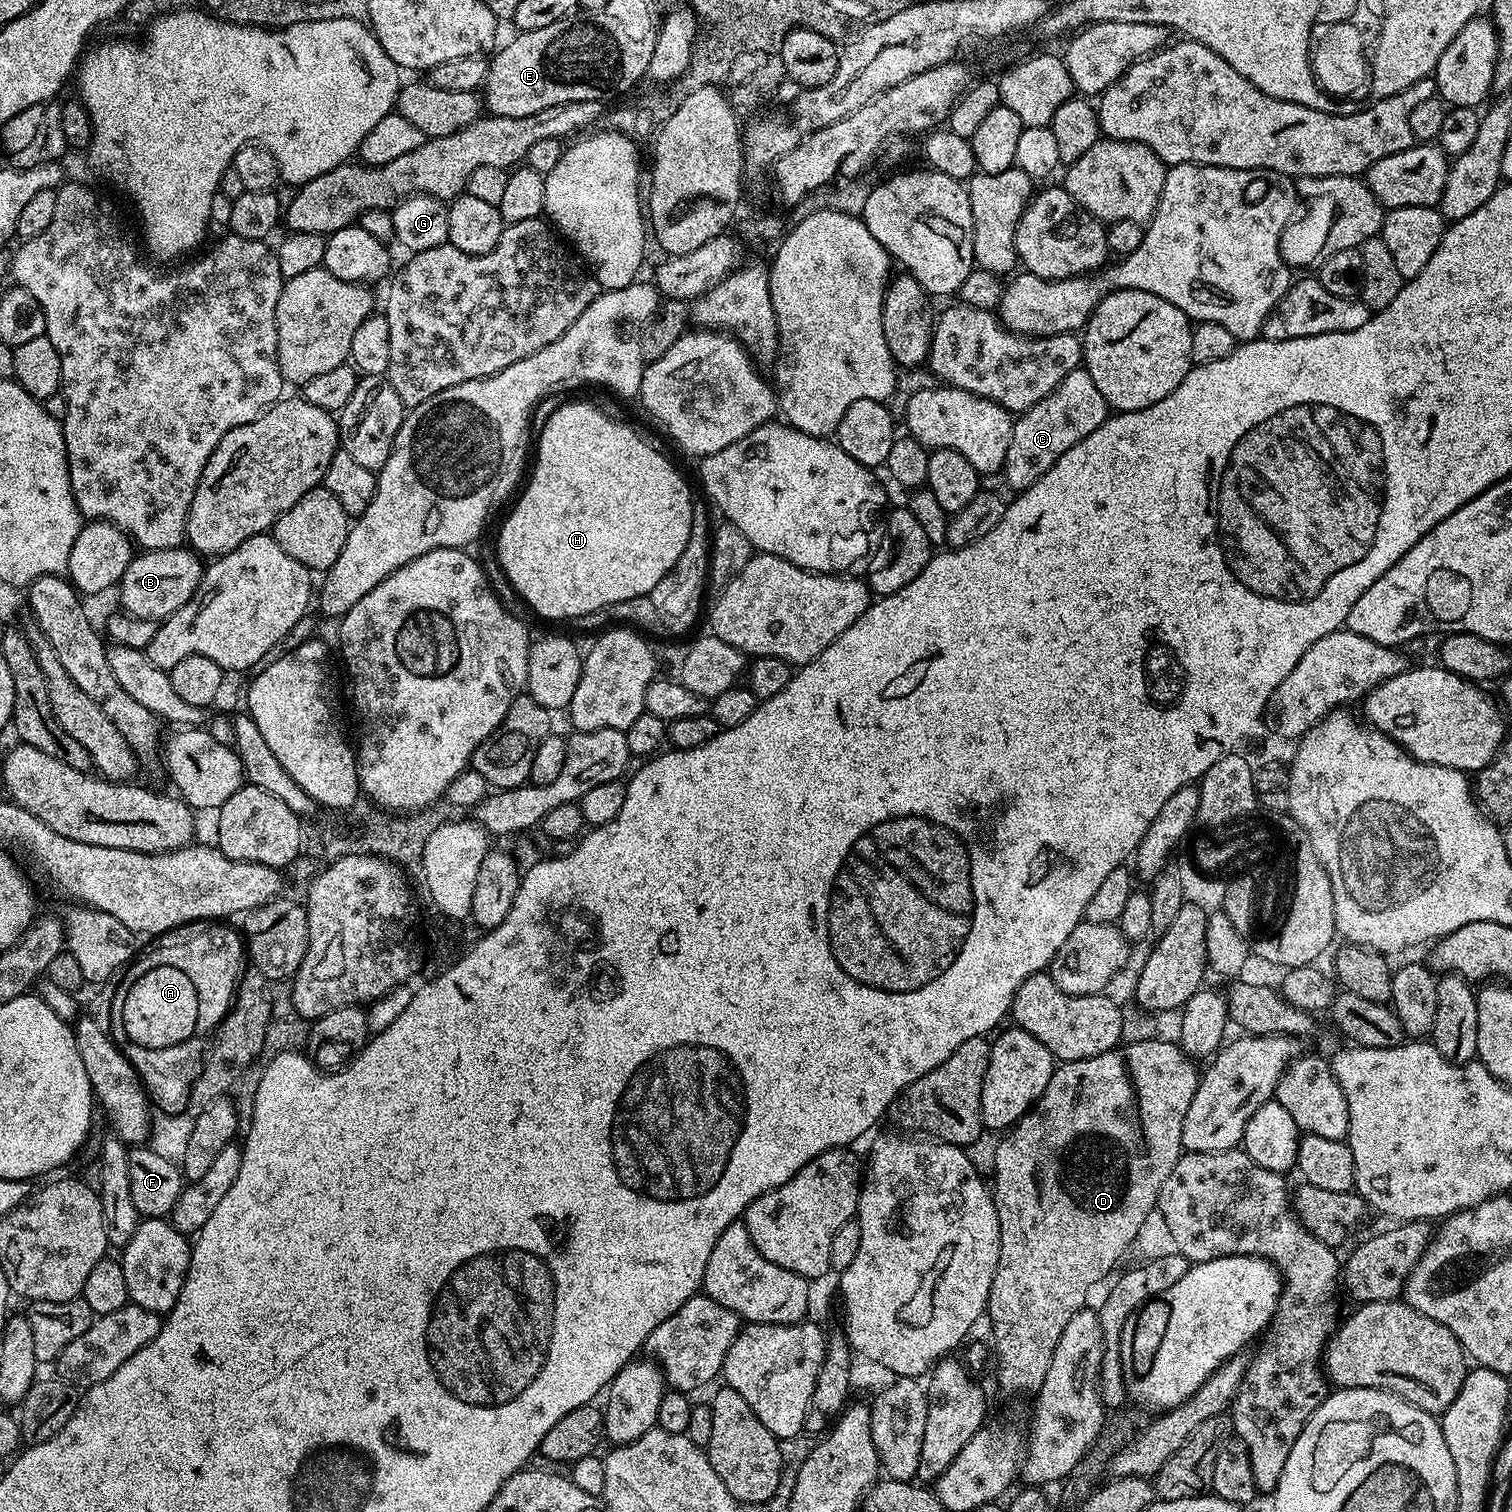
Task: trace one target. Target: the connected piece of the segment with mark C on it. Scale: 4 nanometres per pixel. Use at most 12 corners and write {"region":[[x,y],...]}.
{"region":[[1081,366],[1015,417],[1002,469],[1034,486],[1110,409]]}

